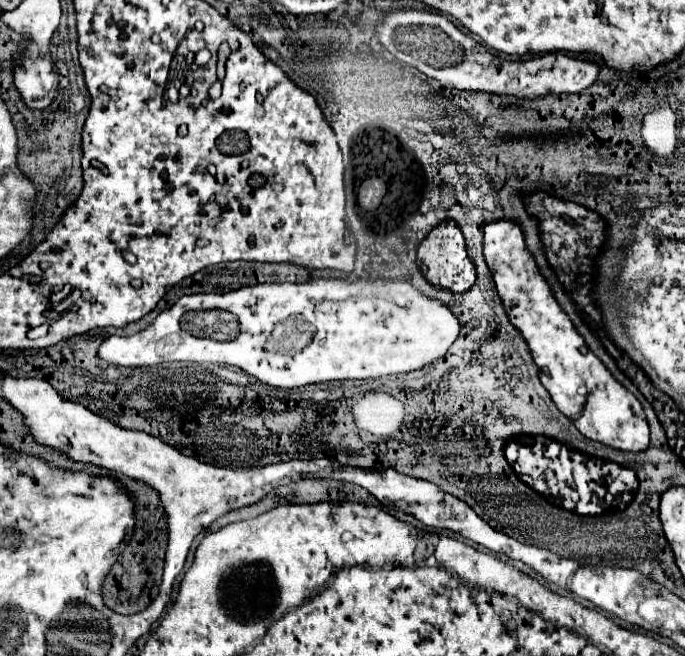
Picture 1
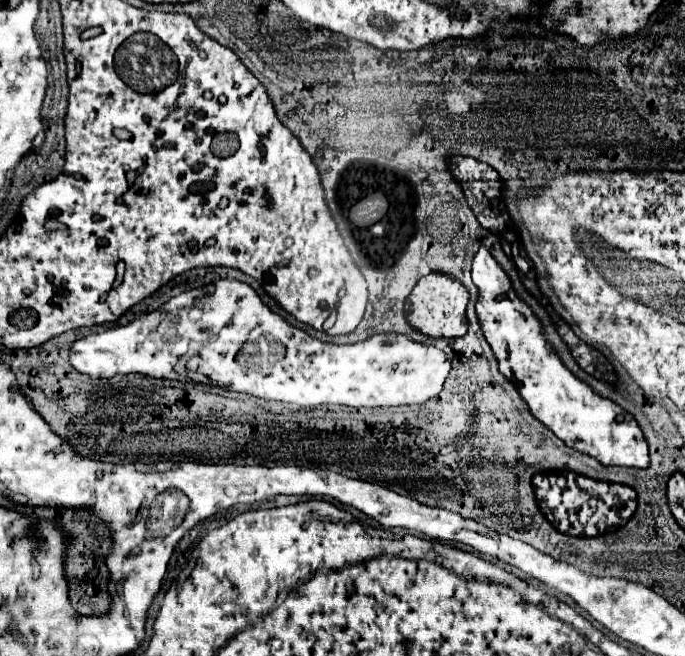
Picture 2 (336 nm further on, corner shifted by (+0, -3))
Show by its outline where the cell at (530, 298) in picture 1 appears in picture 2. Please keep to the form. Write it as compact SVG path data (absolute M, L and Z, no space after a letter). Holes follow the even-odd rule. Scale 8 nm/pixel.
M481 247L473 257L471 279L479 289L475 315L481 331L495 353L499 371L507 381L513 381L531 415L549 427L567 447L595 457L605 467L619 465L647 469L649 449L637 421L613 401L599 397L561 363L545 341L539 319L515 295L509 277L485 247Z

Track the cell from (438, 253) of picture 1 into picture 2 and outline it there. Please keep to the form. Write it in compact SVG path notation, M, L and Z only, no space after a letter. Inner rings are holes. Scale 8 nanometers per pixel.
M433 273L423 277L407 297L405 319L415 331L427 337L445 337L445 339L463 337L467 333L467 317L465 317L467 301L469 301L469 293L459 281L455 281L449 275Z

